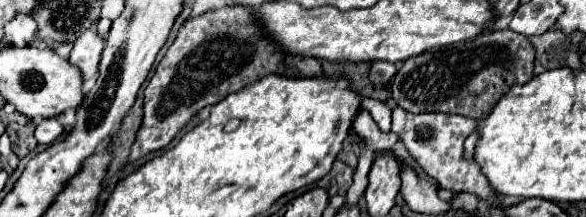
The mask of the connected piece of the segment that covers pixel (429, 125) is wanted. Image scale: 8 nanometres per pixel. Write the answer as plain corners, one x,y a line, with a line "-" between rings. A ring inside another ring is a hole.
400,106
392,108
392,132
400,136
406,150
428,172
428,176
438,180
440,188
472,192
478,198
494,200
496,194
494,190
490,190
490,184
486,182
486,178
482,178
478,164
474,160
464,160
462,156
462,144
474,132
474,126
476,122
472,118
464,118
458,114
444,114
444,112
410,114
408,110
402,110

